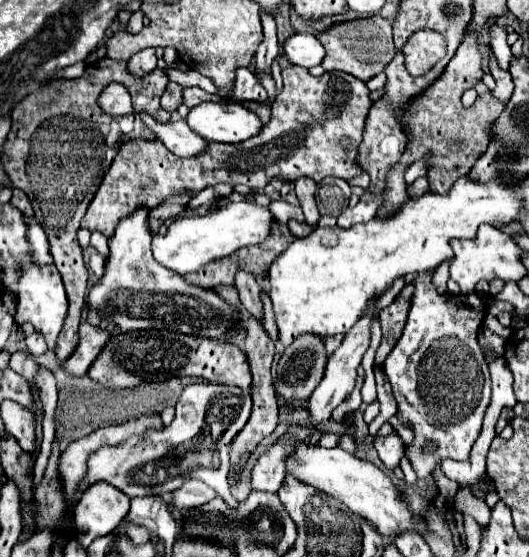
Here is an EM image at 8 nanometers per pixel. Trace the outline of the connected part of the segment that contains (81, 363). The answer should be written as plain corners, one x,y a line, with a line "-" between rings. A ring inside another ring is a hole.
81,322
79,326
79,344
77,348
73,350
73,354
61,364
63,372
71,374
71,376
85,376
91,362
97,358
97,354
101,352
101,348
105,346
107,338
111,334
107,330
101,330
101,328
95,328
87,322

